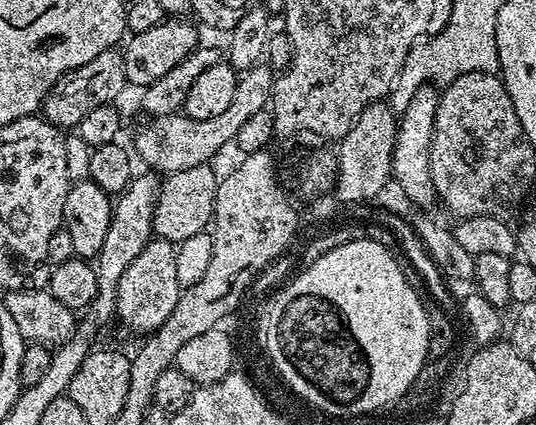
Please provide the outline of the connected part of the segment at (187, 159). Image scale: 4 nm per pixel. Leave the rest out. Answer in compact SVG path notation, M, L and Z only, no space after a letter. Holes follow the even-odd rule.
M259 65L251 67L239 78L236 85L236 97L220 117L208 117L208 121L189 119L185 113L177 115L160 115L151 118L134 135L133 150L147 163L147 168L158 173L169 173L180 169L196 169L201 163L209 164L210 158L217 151L233 144L240 133L240 125L253 117L255 113L267 110L274 93L276 75L269 66ZM155 167L155 168L154 168Z

